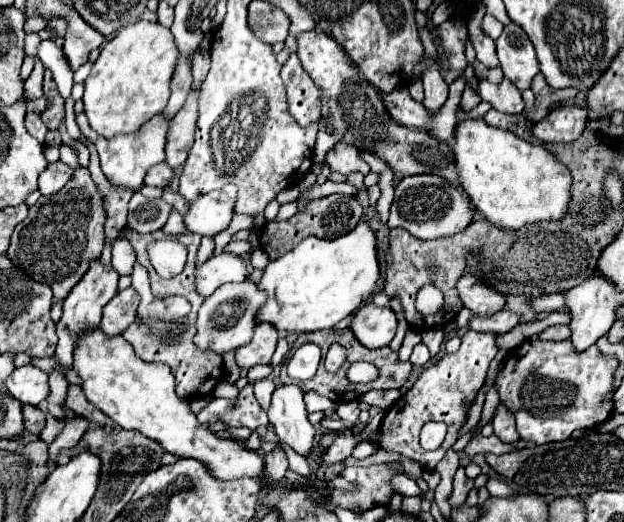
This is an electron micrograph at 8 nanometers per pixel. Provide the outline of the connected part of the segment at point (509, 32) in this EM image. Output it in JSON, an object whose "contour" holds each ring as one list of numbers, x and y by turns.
{"contour":[[515,22,507,24,503,34,495,40,499,66,507,80,511,80,519,90,531,86,533,76,539,72,533,44,525,30]]}

